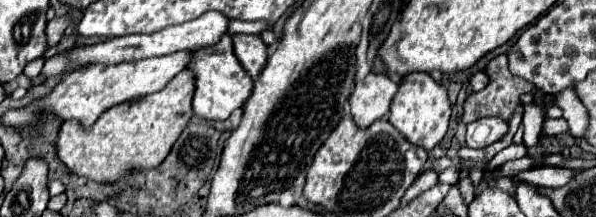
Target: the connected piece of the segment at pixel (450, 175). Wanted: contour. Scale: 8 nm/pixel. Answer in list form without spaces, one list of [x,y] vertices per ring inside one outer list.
[[[452,165],[452,167],[448,167],[448,169],[444,169],[442,173],[440,173],[440,181],[442,183],[448,183],[448,185],[456,185],[458,183],[458,171],[460,171],[460,165]]]

